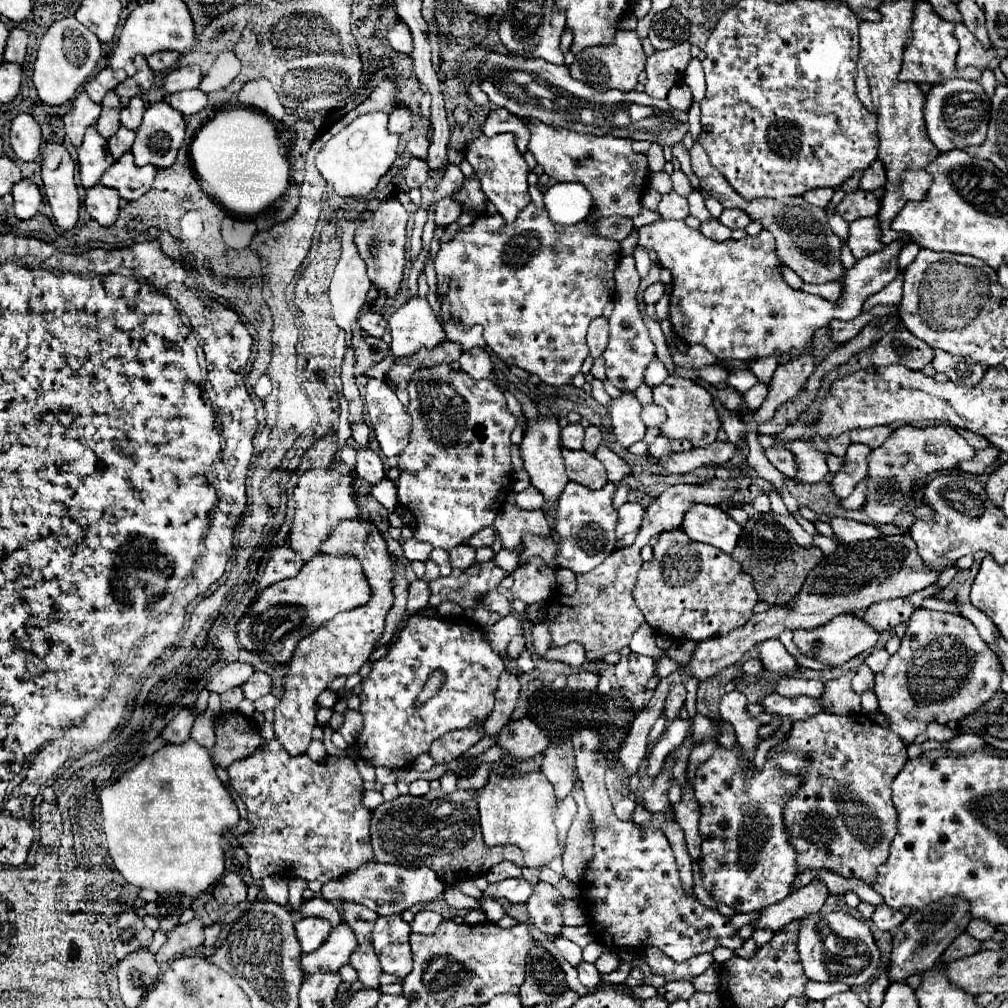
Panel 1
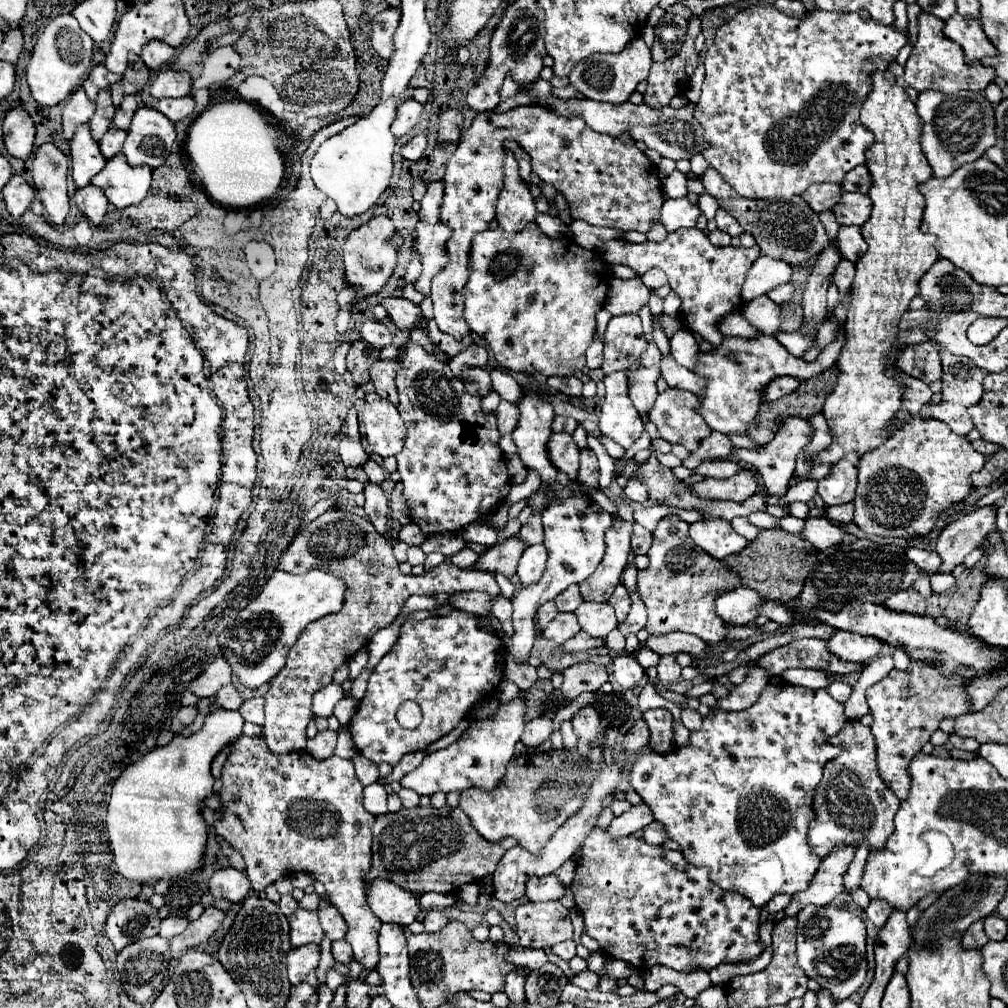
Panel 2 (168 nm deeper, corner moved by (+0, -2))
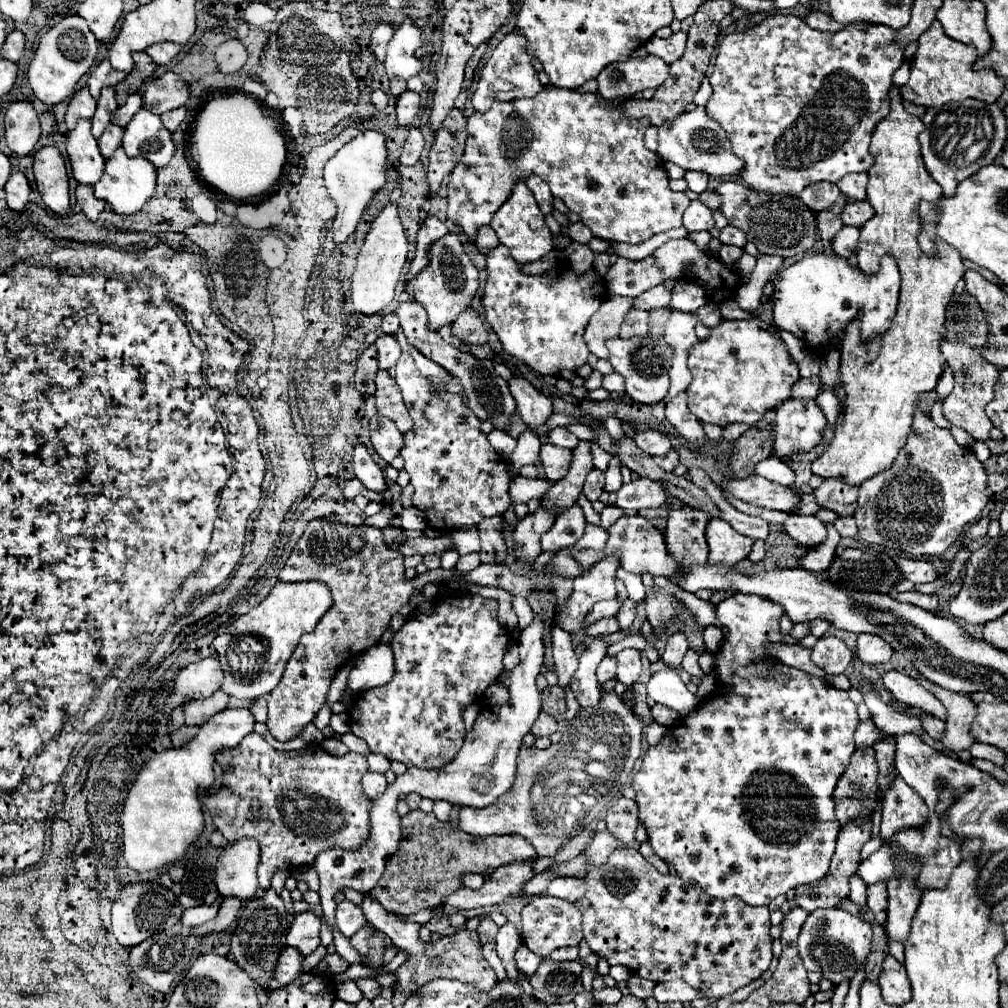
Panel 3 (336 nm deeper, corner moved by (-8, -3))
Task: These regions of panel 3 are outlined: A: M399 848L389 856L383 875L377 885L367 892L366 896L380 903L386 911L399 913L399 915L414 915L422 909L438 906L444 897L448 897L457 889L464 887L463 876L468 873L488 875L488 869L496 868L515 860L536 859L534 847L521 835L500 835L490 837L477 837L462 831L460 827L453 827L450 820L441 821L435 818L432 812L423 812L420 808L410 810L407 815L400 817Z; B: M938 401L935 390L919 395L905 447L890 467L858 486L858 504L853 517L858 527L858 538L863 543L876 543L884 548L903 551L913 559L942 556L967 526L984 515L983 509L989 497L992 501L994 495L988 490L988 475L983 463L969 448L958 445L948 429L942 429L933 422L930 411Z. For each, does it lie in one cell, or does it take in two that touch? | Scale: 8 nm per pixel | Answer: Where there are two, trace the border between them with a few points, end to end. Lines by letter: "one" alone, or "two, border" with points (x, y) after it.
A: one
B: one

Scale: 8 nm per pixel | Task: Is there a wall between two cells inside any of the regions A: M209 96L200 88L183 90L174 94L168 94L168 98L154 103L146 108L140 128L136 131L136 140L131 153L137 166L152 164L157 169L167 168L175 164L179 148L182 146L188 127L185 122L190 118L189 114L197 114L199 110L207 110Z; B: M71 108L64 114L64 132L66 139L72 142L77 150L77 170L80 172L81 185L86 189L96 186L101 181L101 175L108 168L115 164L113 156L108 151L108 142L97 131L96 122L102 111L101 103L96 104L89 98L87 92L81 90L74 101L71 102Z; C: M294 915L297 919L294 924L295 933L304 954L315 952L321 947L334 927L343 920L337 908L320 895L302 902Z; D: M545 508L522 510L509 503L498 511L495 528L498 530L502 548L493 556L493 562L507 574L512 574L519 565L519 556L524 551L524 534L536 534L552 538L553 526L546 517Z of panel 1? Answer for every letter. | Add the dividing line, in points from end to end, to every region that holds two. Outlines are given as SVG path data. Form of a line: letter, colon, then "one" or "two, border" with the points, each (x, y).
A: two, border (167, 99), (167, 102), (187, 119)
B: two, border (95, 125), (91, 125), (85, 131), (78, 148)
C: two, border (297, 920), (306, 916), (316, 916), (326, 919), (333, 927)
D: two, border (521, 545), (514, 550), (502, 547)

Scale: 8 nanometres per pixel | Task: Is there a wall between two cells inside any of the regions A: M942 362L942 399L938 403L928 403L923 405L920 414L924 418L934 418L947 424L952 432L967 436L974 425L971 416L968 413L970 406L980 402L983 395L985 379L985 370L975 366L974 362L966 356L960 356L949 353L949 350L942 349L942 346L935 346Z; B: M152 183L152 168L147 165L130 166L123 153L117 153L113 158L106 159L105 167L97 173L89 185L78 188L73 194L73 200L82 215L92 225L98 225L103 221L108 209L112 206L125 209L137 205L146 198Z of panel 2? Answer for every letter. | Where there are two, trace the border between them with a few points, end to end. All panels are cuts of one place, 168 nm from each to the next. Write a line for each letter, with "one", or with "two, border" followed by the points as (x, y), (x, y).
A: one
B: two, border (90, 182), (102, 191), (111, 205)

